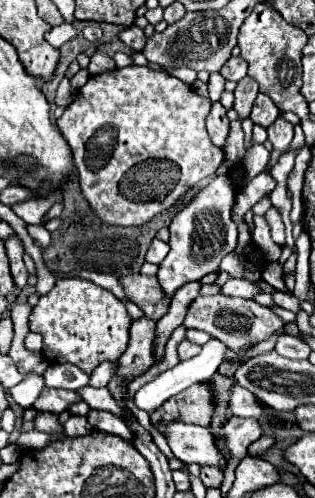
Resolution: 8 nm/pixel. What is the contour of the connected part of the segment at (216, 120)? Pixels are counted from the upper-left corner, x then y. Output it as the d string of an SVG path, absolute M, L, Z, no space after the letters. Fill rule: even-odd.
M220 102L212 104L212 110L210 110L208 120L206 120L206 126L208 126L208 134L210 134L212 144L220 146L222 152L224 152L224 144L226 144L226 138L228 138L230 120L226 116L226 108Z

